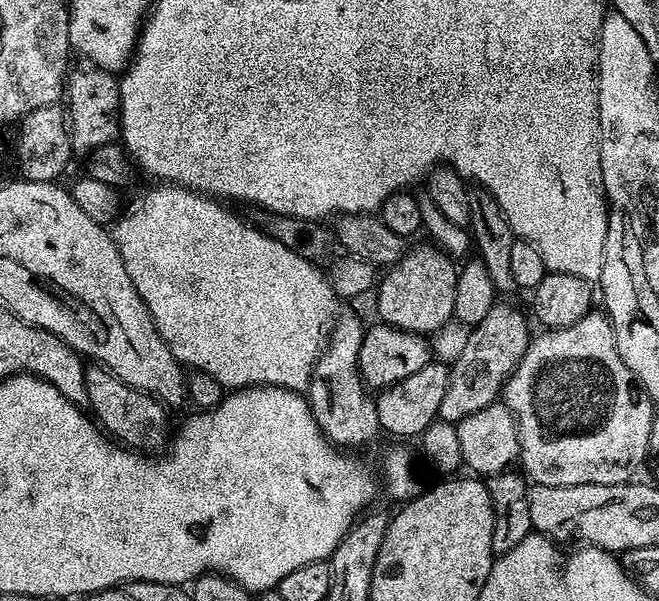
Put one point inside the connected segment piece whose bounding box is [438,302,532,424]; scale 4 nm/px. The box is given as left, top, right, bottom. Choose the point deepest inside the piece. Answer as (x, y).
(494, 347)

